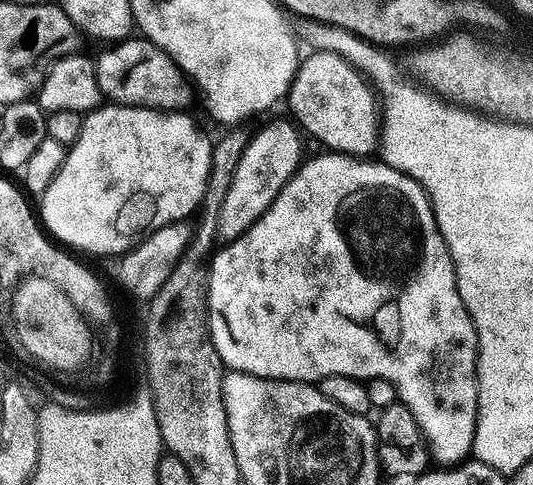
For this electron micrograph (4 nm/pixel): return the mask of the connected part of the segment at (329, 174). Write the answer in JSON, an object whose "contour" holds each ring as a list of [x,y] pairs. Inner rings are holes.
{"contour":[[[328,150],[304,161],[287,186],[279,190],[275,202],[239,238],[218,247],[209,261],[207,307],[209,333],[222,365],[235,372],[266,376],[275,381],[299,380],[320,382],[323,378],[343,374],[358,378],[387,378],[397,387],[397,399],[415,414],[421,433],[425,435],[432,459],[441,466],[462,463],[472,453],[473,435],[477,425],[477,331],[469,317],[463,298],[459,298],[457,275],[447,242],[437,225],[429,196],[421,185],[395,170],[389,164],[373,158],[343,156]]]}

